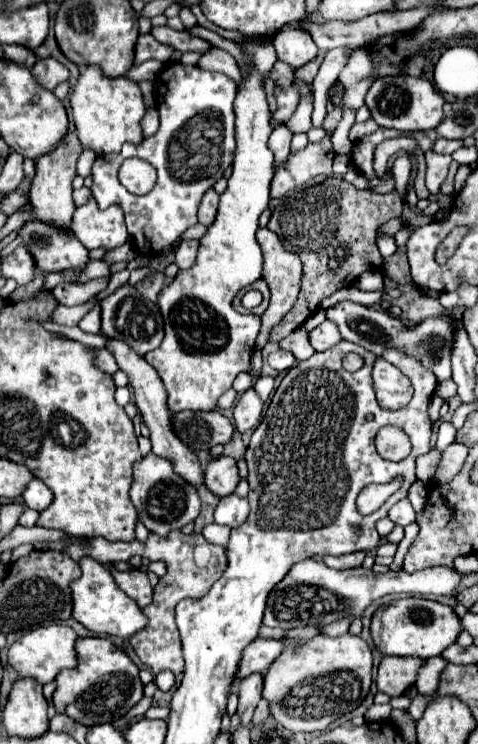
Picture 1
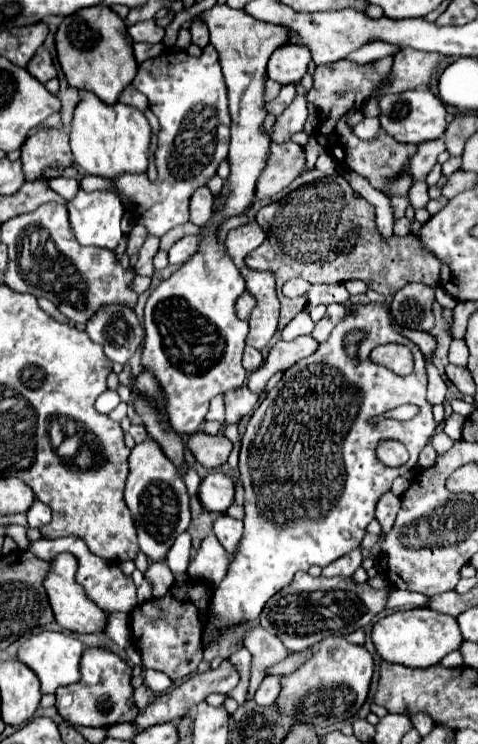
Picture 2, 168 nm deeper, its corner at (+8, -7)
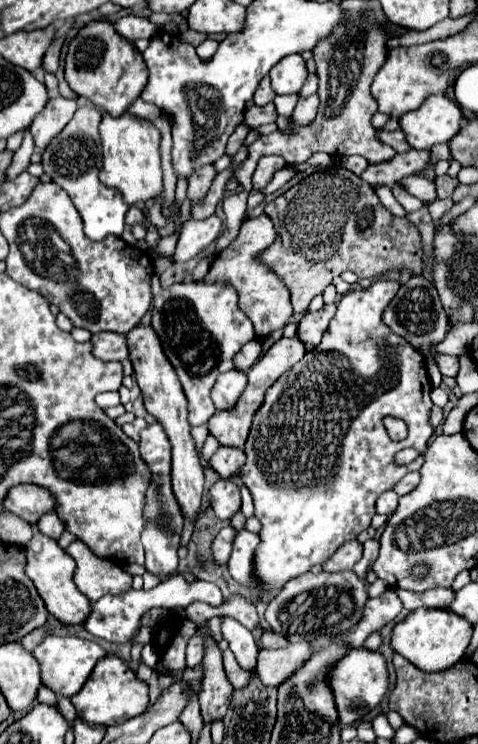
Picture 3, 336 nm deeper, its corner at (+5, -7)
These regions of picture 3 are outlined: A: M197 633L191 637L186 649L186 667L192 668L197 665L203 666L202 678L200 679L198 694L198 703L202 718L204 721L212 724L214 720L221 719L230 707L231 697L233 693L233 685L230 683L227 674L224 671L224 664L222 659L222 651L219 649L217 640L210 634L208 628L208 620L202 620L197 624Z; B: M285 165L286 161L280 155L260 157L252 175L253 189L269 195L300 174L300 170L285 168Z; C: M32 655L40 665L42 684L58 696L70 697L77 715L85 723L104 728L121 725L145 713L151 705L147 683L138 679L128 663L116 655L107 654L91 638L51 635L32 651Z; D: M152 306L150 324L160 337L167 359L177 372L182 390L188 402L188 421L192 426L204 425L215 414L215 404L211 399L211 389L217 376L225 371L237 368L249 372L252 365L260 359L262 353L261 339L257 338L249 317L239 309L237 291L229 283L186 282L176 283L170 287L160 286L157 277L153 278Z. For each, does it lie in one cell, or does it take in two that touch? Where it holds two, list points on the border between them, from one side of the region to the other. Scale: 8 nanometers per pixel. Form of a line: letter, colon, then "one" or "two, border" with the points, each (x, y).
A: two, border (197, 631), (202, 640), (200, 664)
B: two, border (284, 168), (276, 171), (260, 190)
C: two, border (108, 654), (95, 664), (83, 686), (71, 698)
D: two, border (258, 338), (249, 340), (232, 357), (235, 367)

